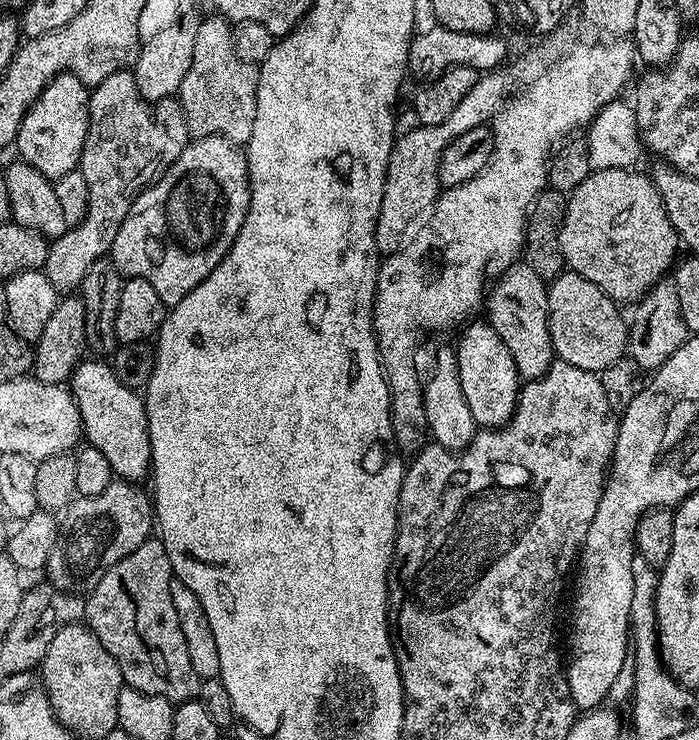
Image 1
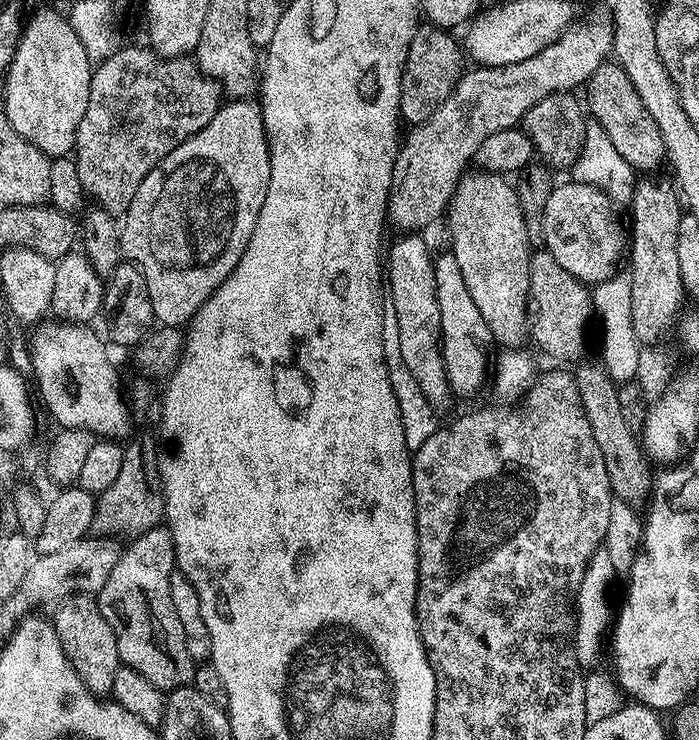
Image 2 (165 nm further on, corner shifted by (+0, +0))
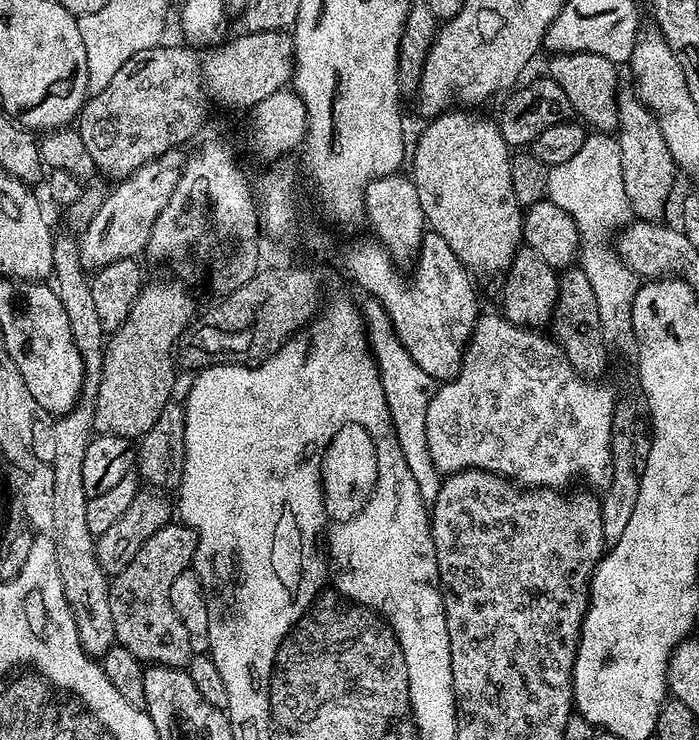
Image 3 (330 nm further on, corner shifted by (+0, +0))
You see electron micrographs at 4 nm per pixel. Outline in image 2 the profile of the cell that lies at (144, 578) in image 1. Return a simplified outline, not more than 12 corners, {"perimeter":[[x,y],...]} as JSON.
{"perimeter":[[172,529],[121,551],[98,594],[120,663],[162,690],[198,664],[170,578]]}

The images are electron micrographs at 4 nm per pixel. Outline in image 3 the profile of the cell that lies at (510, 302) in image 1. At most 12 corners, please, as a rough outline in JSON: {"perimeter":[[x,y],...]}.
{"perimeter":[[447,110],[410,178],[469,272],[524,244],[499,123]]}

